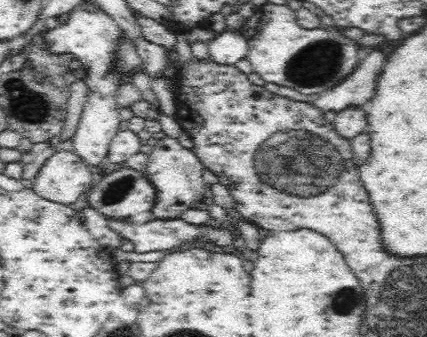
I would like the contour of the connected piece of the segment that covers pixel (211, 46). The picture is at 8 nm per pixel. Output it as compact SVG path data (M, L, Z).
M226 31L218 33L206 42L208 59L218 65L234 65L246 54L246 39L240 32Z

